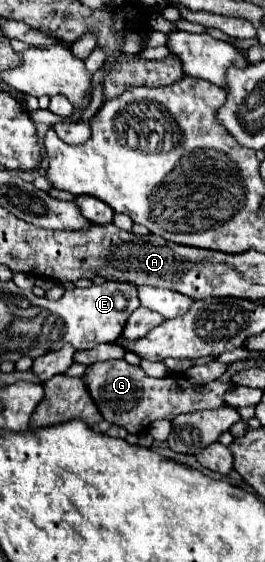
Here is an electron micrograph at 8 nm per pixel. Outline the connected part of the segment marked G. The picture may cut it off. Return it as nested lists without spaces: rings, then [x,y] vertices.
[[[108,360],[108,362],[96,362],[88,366],[84,380],[88,384],[88,390],[102,412],[104,420],[110,424],[118,424],[126,428],[128,432],[140,434],[150,428],[156,420],[174,420],[178,414],[184,412],[196,412],[196,410],[212,410],[212,408],[224,408],[224,394],[232,388],[236,388],[234,382],[220,382],[214,380],[206,386],[190,386],[186,384],[186,378],[178,374],[168,374],[164,378],[150,378],[140,366],[132,366],[126,360]]]

